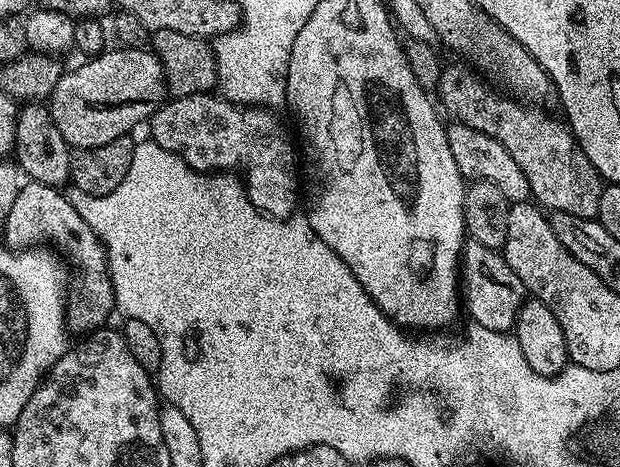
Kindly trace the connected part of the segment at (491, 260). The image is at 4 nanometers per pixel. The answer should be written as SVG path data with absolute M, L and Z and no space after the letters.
M472 240L466 241L463 251L463 302L469 305L469 314L476 325L487 328L496 334L508 334L516 327L517 313L522 302L527 297L525 285L511 272L511 268L505 262L504 253L487 248L483 244Z

